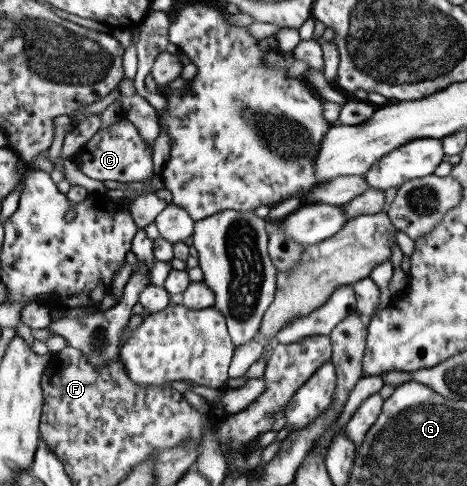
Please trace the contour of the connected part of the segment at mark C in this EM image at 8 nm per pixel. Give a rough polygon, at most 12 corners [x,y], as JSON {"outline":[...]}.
{"outline":[[124,116],[75,153],[97,181],[153,177],[151,145]]}

